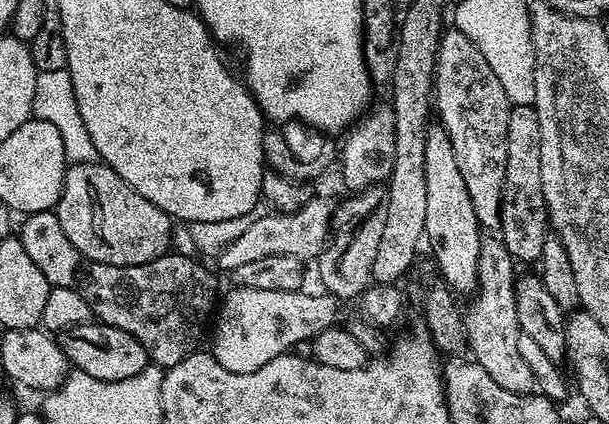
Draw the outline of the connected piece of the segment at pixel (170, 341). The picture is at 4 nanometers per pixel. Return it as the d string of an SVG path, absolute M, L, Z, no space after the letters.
M51 210L49 212L31 212L25 217L26 220L22 224L22 232L20 231L20 239L24 250L28 250L28 255L31 256L32 262L36 262L36 266L40 269L40 274L44 274L44 278L48 278L48 282L55 288L71 288L76 290L83 298L88 302L91 313L101 323L107 324L108 326L116 326L120 330L124 330L128 334L132 334L132 338L136 338L136 342L140 342L140 346L144 346L147 357L153 363L157 364L159 368L165 370L176 366L180 362L184 362L184 358L190 355L191 352L195 351L199 347L198 339L202 336L202 331L207 331L208 321L211 319L212 313L216 308L216 301L219 299L220 291L218 292L218 284L214 281L214 276L205 268L203 261L198 258L191 258L183 256L181 254L167 254L156 258L152 262L147 264L141 264L140 266L112 266L111 264L97 264L95 260L87 260L81 256L76 250L76 246L72 246L72 242L68 240L68 234L64 234L64 226L60 226L60 218L58 217L57 211Z

